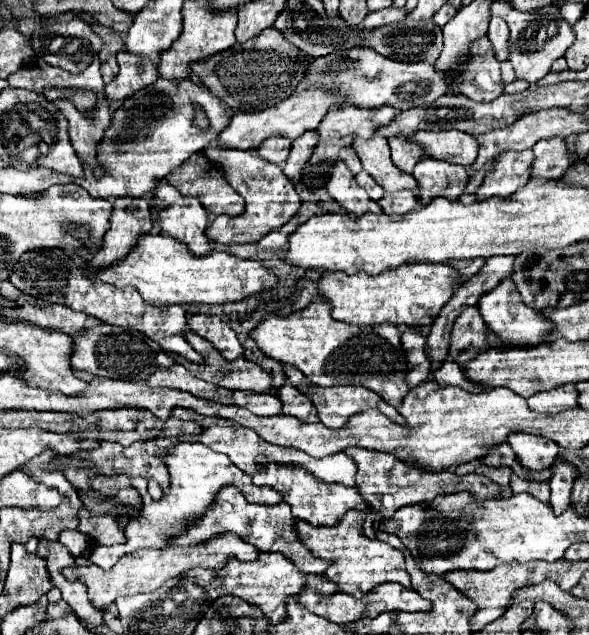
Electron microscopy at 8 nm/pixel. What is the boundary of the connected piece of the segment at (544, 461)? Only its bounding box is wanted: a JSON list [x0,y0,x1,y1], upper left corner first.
[508,433,560,471]

